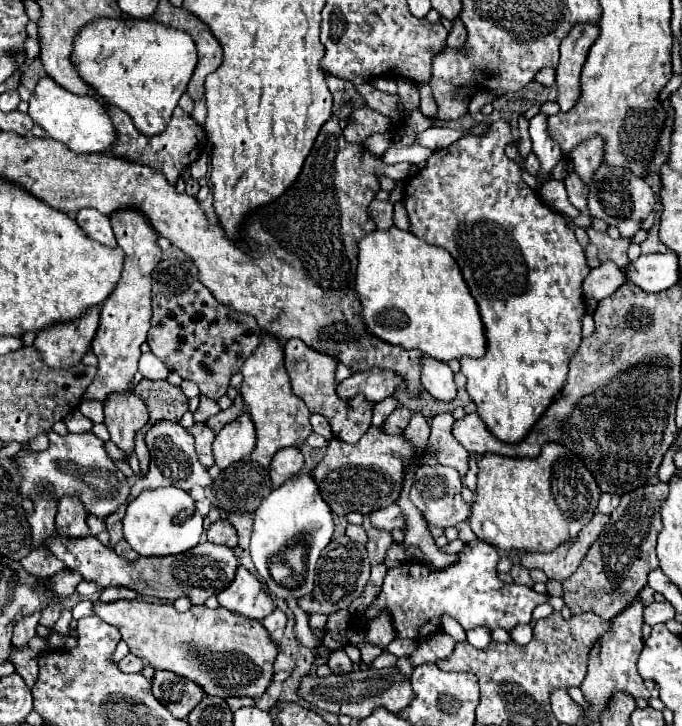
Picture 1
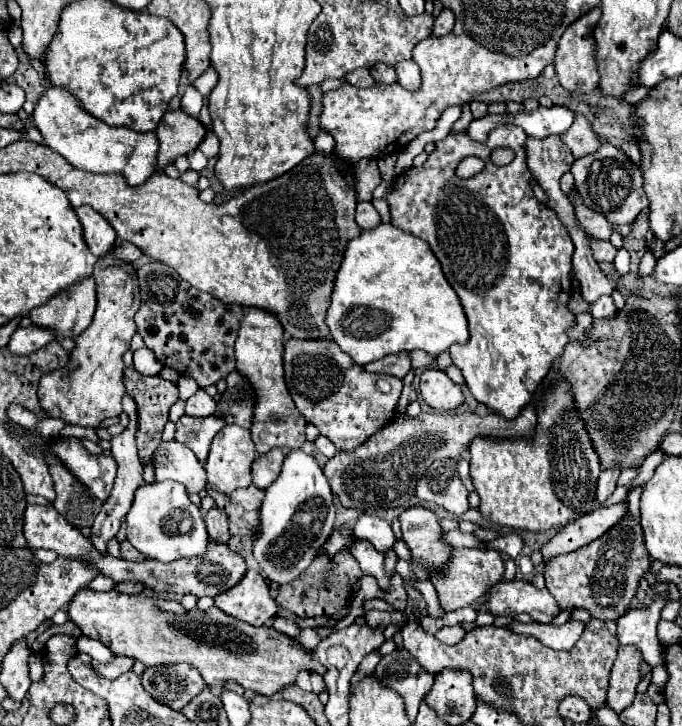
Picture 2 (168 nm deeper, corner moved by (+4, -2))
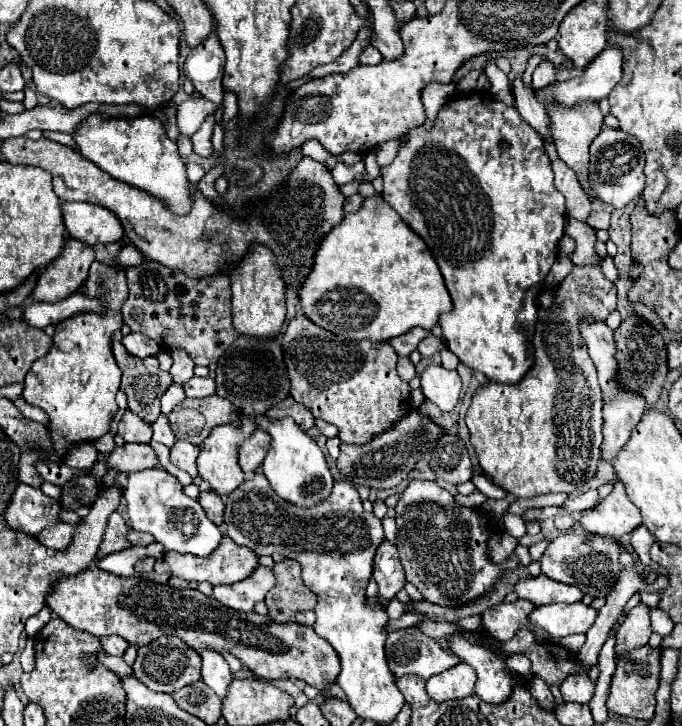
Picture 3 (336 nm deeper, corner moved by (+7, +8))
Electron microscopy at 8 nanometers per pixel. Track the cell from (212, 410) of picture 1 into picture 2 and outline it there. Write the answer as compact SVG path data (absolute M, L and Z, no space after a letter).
M197 390L189 400L187 400L187 408L185 414L189 416L211 416L217 408L217 402L213 400L213 396L209 396L205 390Z

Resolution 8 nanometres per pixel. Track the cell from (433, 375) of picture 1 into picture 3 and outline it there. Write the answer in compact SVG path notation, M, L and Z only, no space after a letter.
M430 364L422 374L422 392L424 396L434 402L440 410L452 410L460 400L462 380L454 370L446 370L442 366Z

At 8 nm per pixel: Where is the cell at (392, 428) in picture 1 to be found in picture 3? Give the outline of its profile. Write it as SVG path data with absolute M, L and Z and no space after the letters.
M400 358L398 360L398 374L404 382L410 382L414 376L416 376L416 370L414 370L414 364L408 360L408 358Z

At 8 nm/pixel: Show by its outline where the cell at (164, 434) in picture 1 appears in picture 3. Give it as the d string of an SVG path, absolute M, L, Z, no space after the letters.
M176 440L176 444L170 448L170 462L188 472L192 478L198 476L198 470L196 470L196 458L198 458L198 452L200 448L190 444L190 442L184 442L184 440Z

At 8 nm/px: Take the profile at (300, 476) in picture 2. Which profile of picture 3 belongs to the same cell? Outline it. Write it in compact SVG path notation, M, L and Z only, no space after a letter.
M256 416L252 420L272 436L270 450L262 464L262 470L274 494L278 498L284 498L286 502L292 502L294 506L304 506L304 508L314 506L316 502L324 502L324 498L328 498L328 494L332 492L334 480L326 464L326 458L322 450L316 446L316 442L306 432L302 432L292 418L270 422L264 416Z

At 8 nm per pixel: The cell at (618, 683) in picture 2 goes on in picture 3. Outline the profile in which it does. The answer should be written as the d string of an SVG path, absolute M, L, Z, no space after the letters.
M638 604L628 612L624 624L616 632L616 652L628 654L630 650L646 646L650 634L650 610L644 604Z

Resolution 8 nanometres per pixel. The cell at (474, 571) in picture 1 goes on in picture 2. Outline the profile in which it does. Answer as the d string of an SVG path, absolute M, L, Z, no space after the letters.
M525 580L495 584L489 592L491 598L481 612L491 610L495 616L515 616L527 612L535 622L551 622L561 612L557 600L547 592L547 588L537 590Z

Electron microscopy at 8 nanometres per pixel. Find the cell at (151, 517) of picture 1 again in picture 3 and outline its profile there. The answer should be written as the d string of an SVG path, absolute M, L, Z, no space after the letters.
M148 468L128 474L124 498L128 506L130 526L138 532L152 534L154 540L164 546L164 550L208 556L220 544L222 532L218 530L218 526L208 520L198 500L192 500L184 494L178 478L166 470Z

